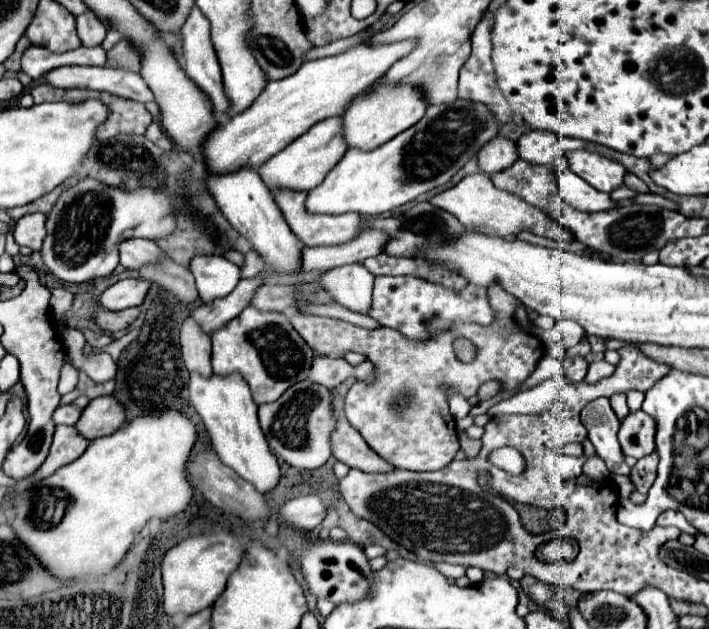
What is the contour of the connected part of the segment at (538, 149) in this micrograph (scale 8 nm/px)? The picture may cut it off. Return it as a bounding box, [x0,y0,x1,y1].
[518,131,562,165]

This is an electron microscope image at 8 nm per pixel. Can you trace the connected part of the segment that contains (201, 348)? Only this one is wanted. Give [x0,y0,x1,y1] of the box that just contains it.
[180,317,212,377]

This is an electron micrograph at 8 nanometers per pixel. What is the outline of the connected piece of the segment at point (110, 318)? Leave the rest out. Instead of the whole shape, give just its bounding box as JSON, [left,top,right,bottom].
[96,307,140,331]

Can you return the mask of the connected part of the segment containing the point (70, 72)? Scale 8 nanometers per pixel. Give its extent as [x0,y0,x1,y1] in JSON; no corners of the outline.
[46,67,154,103]

